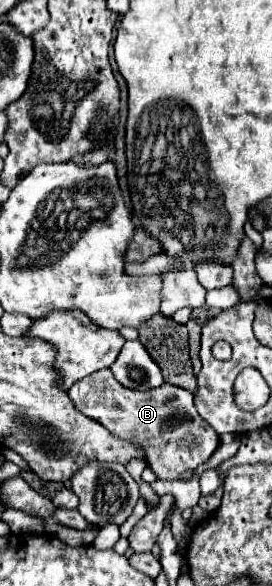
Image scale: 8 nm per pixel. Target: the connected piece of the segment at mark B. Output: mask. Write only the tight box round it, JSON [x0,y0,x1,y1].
[68,368,220,480]

